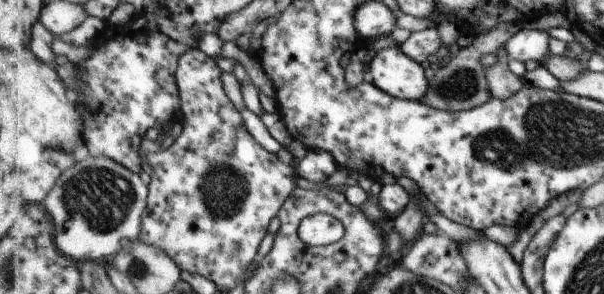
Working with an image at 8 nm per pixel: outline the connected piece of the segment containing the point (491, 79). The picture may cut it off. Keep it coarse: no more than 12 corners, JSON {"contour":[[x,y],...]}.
{"contour":[[505,46],[486,68],[493,98],[513,97],[527,83],[510,70]]}

